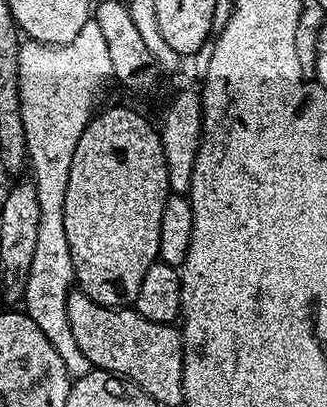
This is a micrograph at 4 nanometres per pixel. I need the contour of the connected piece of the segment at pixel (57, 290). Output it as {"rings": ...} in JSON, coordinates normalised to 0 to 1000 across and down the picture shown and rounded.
{"rings":[[[272,42],[263,61],[226,101],[202,111],[162,106],[119,106],[101,96],[76,93],[61,111],[55,130],[55,238],[64,243],[67,310],[80,317],[80,356],[86,359],[86,396],[92,403],[95,442],[116,464],[116,595],[104,619],[104,644],[92,649],[92,681],[80,690],[70,762],[141,818],[153,848],[177,857],[177,877],[190,877],[208,919],[223,934],[248,931],[266,912],[284,909],[281,889],[239,857],[239,838],[226,838],[226,818],[214,813],[214,779],[202,769],[202,740],[211,715],[232,695],[232,663],[226,641],[214,631],[214,592],[202,592],[202,452],[214,445],[214,405],[226,396],[226,371],[239,366],[239,337],[263,317],[297,270],[294,241],[318,214],[327,194],[346,192],[336,160],[336,128],[312,71],[294,59],[291,44]]]}

